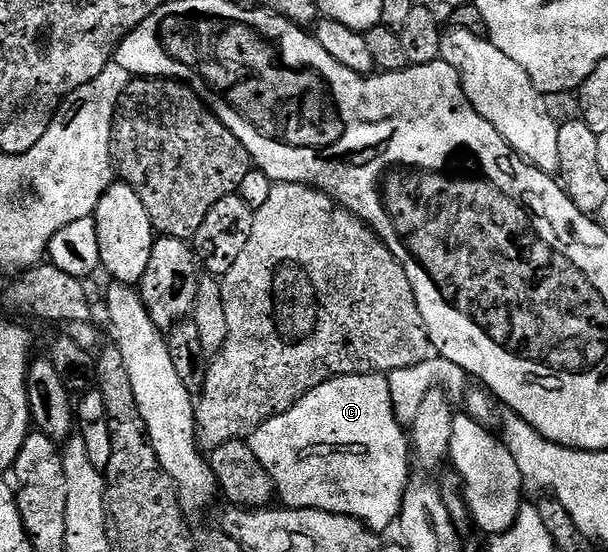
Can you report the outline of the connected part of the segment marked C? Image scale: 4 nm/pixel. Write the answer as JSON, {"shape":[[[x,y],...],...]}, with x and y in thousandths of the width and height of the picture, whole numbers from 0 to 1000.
{"shape":[[[632,679],[553,681],[549,688],[531,692],[525,699],[518,699],[518,707],[512,707],[498,721],[492,721],[492,728],[485,728],[485,736],[479,736],[479,743],[433,763],[416,781],[416,788],[410,792],[406,803],[413,817],[419,822],[419,830],[426,830],[433,851],[439,851],[439,859],[449,875],[449,889],[454,904],[467,918],[516,920],[526,928],[548,928],[554,935],[576,935],[602,949],[615,967],[628,967],[627,964],[637,962],[645,949],[648,955],[655,947],[660,933],[660,911],[666,900],[666,884],[673,879],[676,868],[676,857],[673,857],[673,848],[676,850],[676,806],[668,777],[655,764],[646,748],[643,714],[640,712],[640,690]]]}

